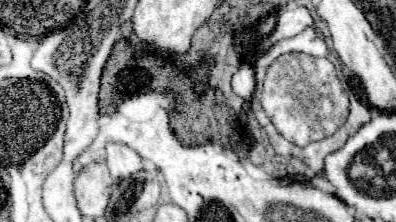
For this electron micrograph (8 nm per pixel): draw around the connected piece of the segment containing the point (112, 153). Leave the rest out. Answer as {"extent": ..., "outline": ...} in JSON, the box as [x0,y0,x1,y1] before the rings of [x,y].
{"extent":[107,144,143,180],"outline":[[[121,144],[107,146],[107,166],[115,180],[123,180],[123,178],[133,176],[135,172],[143,170],[143,164],[141,164],[141,158],[137,156],[137,152],[133,152],[131,148],[121,146]]]}

